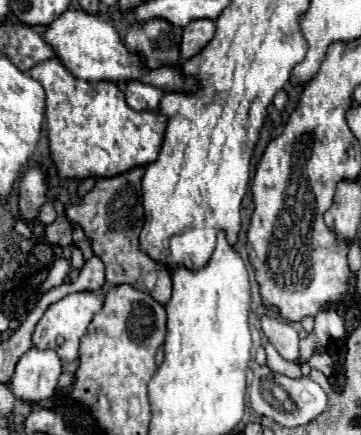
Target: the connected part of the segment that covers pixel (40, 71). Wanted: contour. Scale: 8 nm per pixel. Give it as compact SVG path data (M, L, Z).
M58 58L36 64L28 74L46 90L50 156L60 178L110 178L156 160L166 128L162 114L132 110L114 82L84 82L72 76Z

